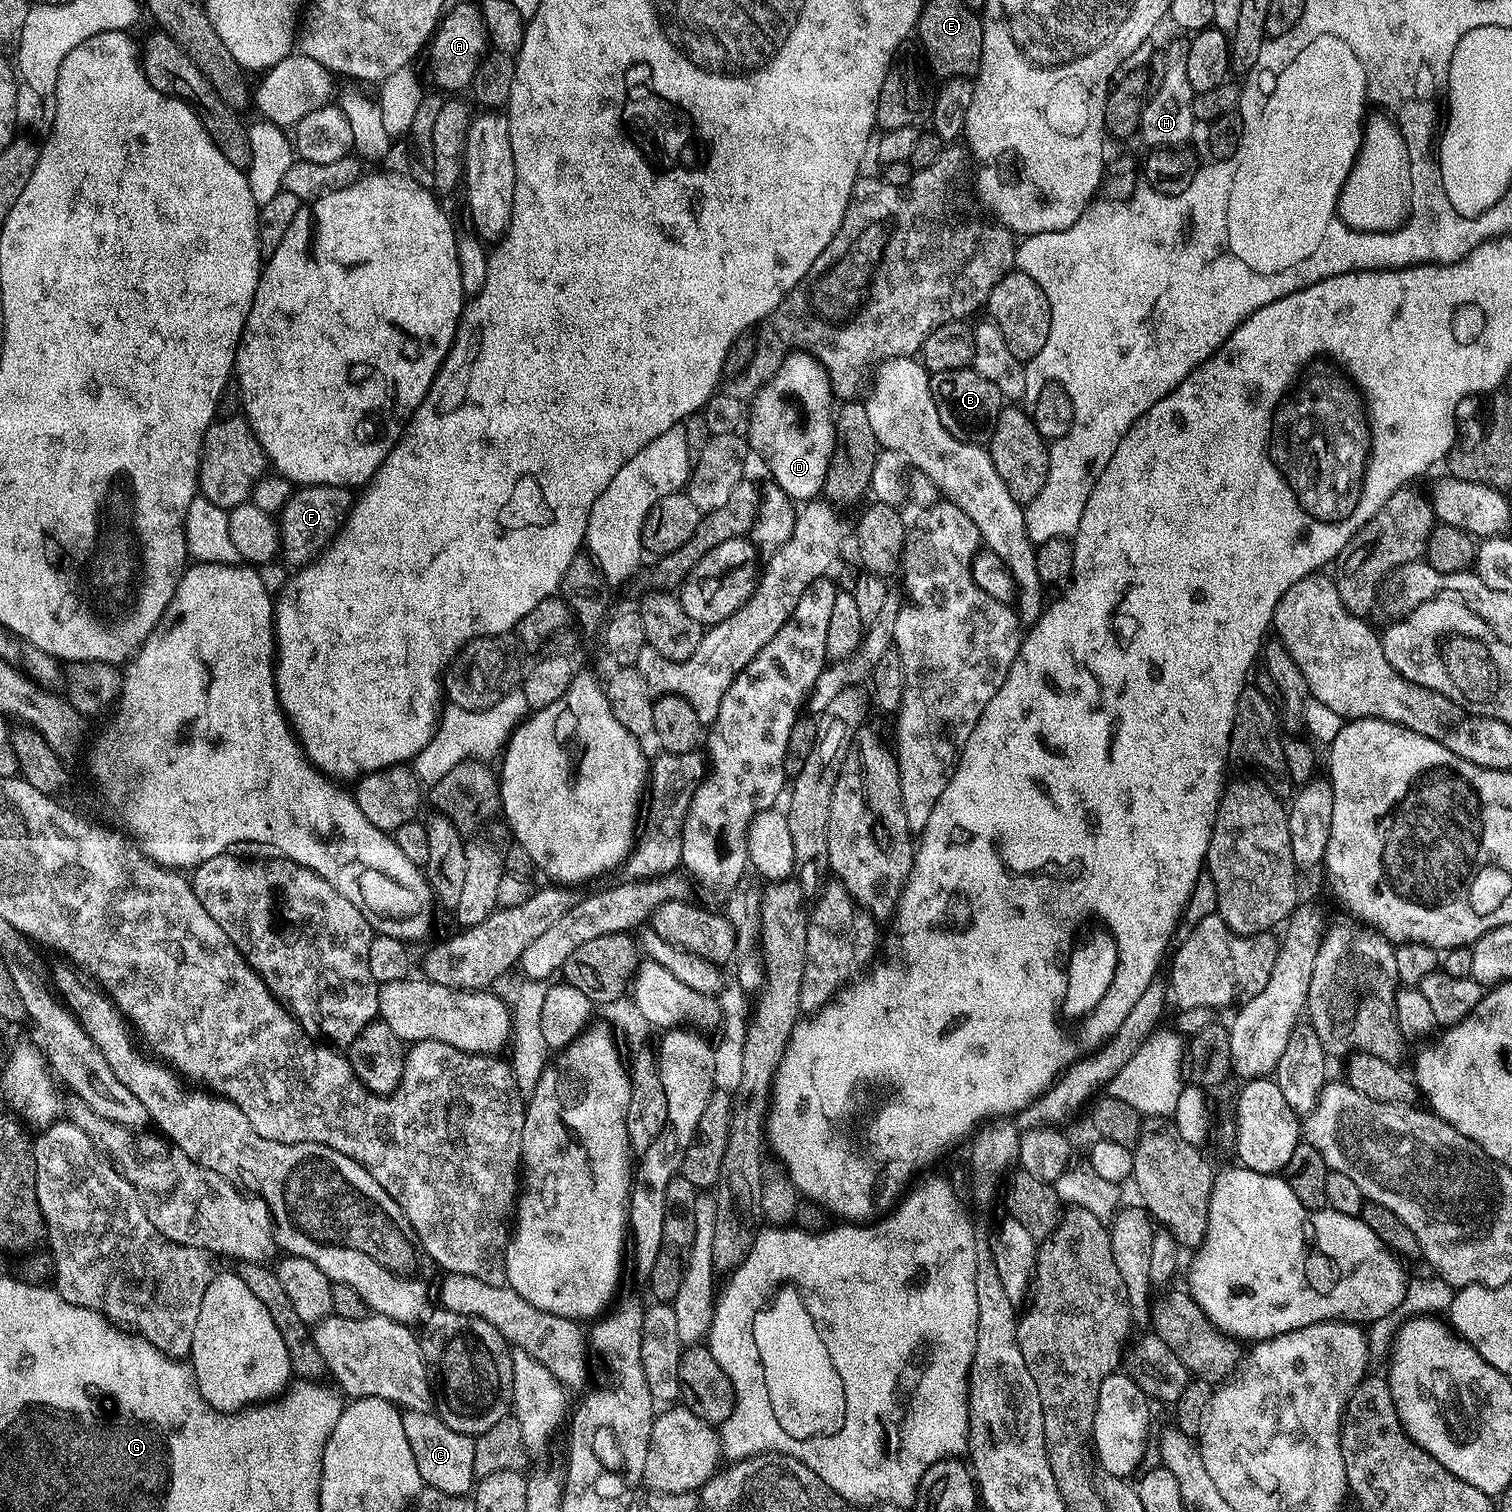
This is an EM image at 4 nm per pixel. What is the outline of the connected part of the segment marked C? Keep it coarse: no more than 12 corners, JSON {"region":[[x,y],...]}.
{"region":[[405,1411],[406,1442],[425,1485],[468,1496],[475,1439],[435,1411]]}

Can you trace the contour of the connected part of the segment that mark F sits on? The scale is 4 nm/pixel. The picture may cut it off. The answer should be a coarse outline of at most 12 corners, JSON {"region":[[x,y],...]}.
{"region":[[314,484],[278,514],[283,559],[311,564],[348,521],[354,492]]}

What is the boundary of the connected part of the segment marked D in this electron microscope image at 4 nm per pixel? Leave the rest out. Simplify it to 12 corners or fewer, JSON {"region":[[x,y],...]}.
{"region":[[789,353],[750,401],[746,439],[793,502],[823,493],[834,397]]}

